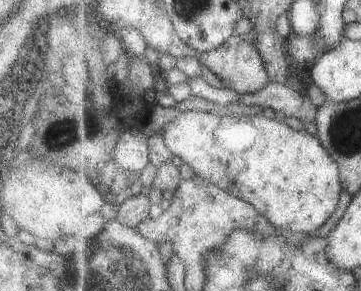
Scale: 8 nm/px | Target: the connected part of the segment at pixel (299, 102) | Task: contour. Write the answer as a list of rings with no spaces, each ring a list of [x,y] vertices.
[[[269,82],[254,94],[242,94],[240,102],[244,105],[272,107],[283,116],[296,117],[303,122],[312,123],[315,123],[319,109],[307,92],[303,95],[297,88],[275,82]]]

